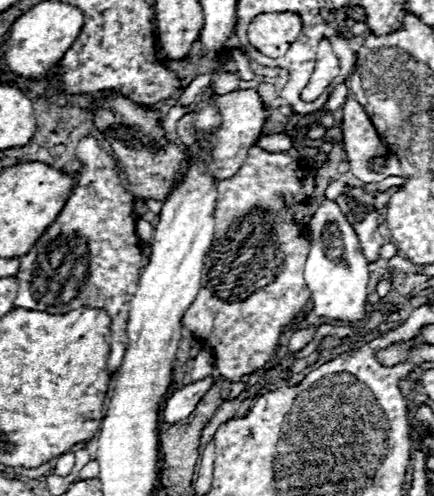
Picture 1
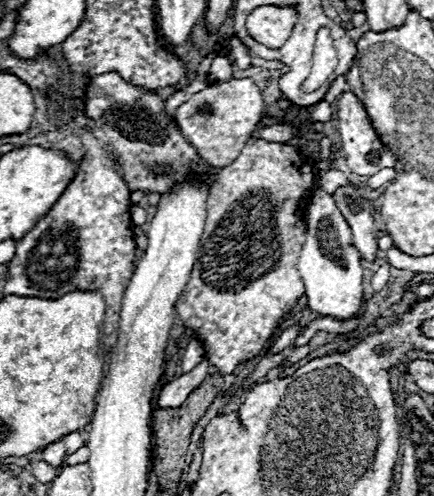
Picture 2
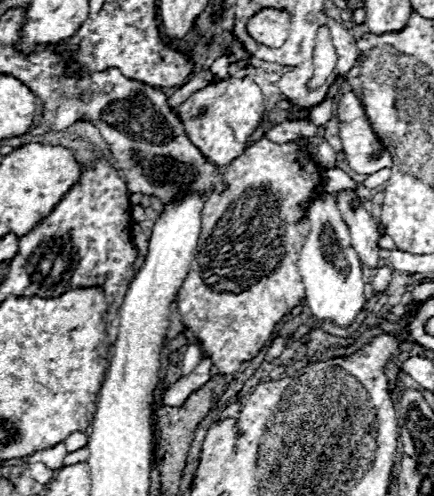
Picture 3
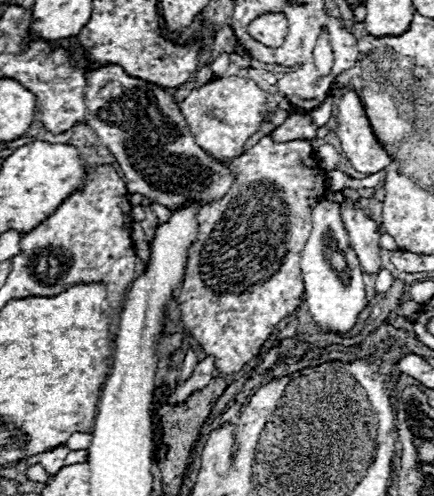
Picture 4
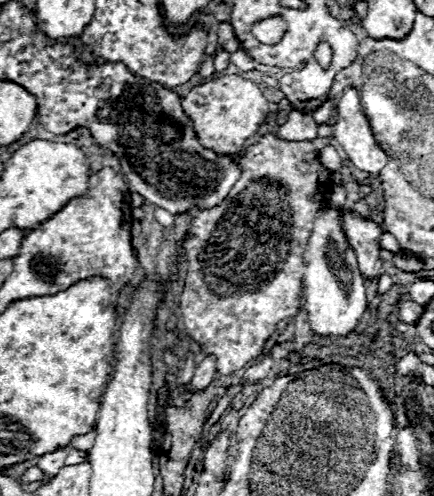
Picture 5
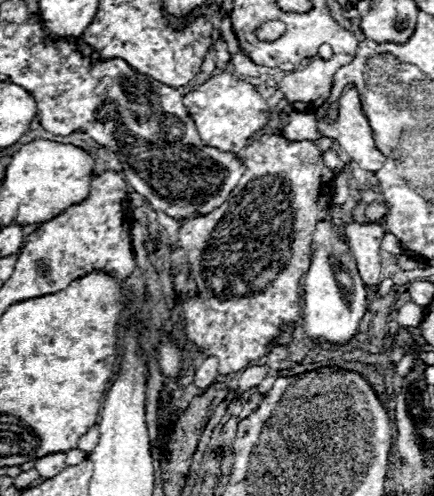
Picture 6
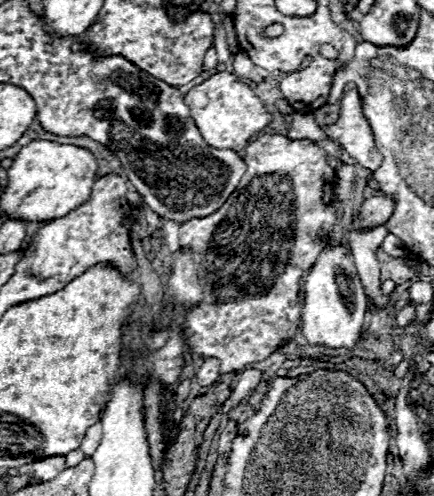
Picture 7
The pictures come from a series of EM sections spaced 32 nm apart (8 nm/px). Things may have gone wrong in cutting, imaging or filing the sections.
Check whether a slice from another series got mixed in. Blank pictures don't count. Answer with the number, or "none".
none

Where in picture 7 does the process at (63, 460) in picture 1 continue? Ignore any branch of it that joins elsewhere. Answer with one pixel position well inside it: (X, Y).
(45, 470)

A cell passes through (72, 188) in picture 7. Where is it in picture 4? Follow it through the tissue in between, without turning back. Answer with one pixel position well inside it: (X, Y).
(34, 182)

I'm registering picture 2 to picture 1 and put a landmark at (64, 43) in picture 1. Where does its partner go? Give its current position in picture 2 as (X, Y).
(63, 30)

